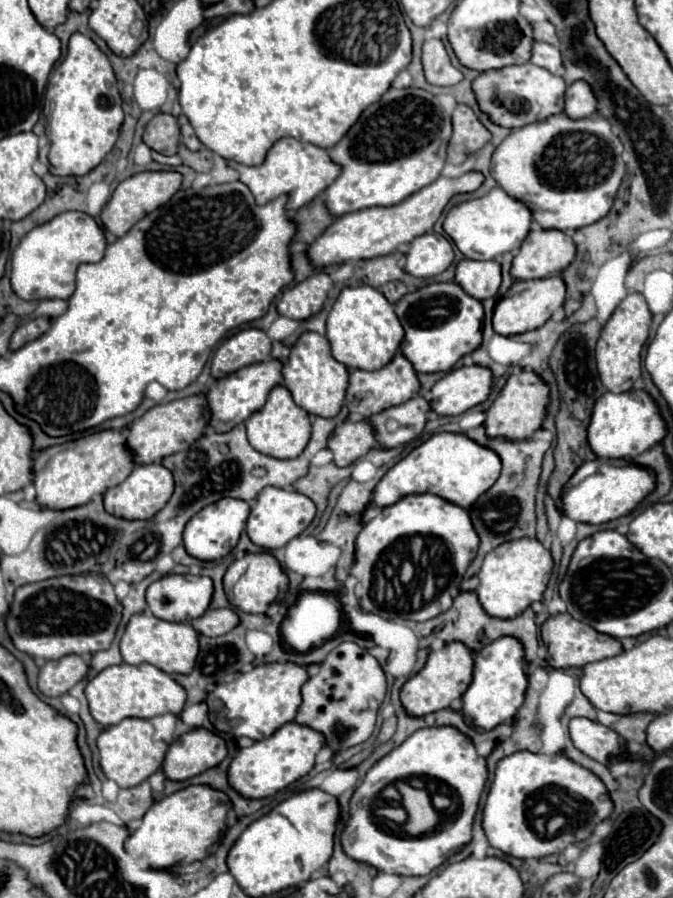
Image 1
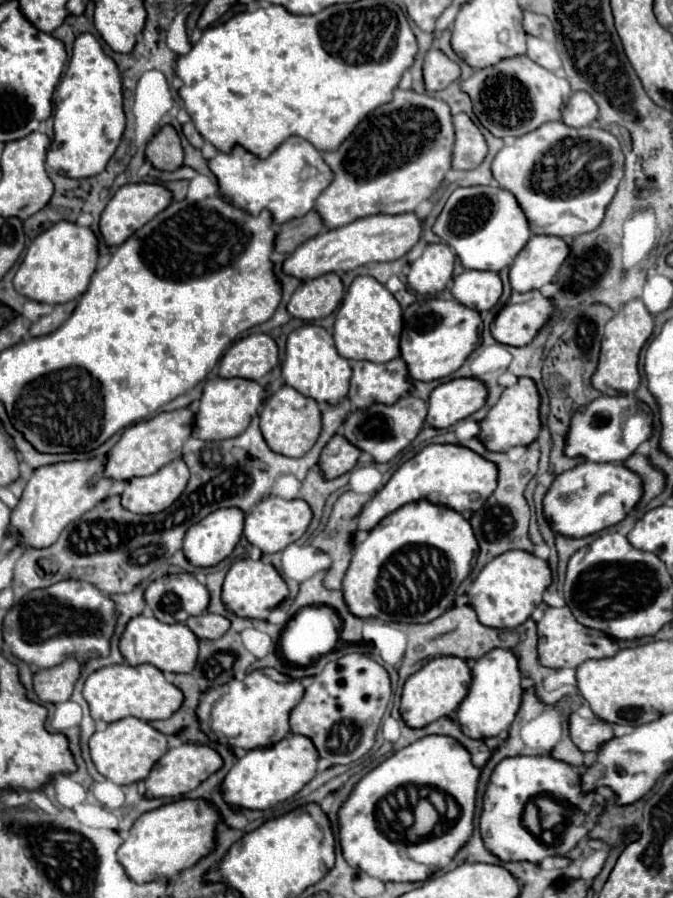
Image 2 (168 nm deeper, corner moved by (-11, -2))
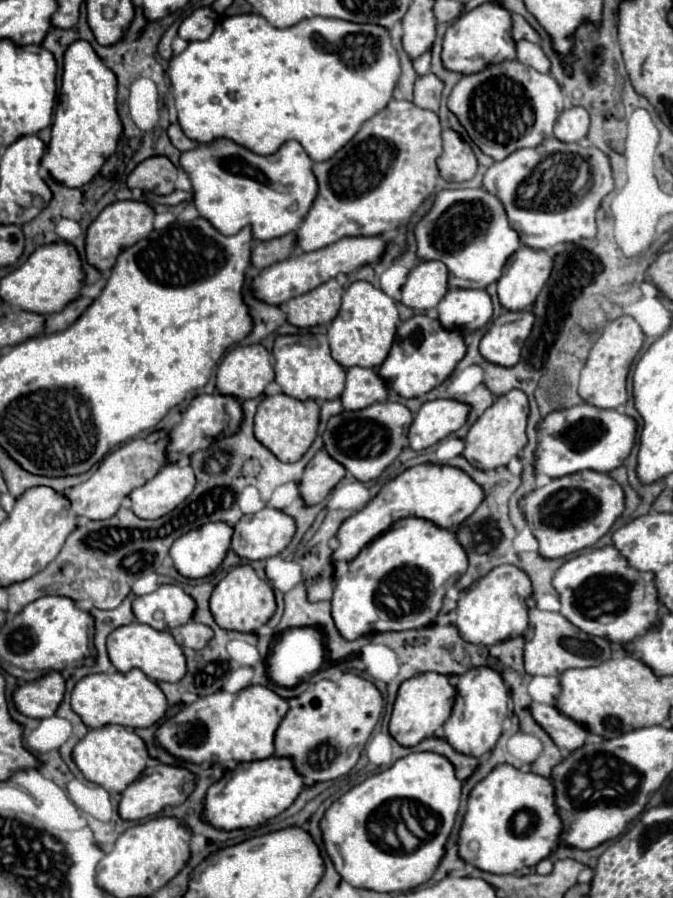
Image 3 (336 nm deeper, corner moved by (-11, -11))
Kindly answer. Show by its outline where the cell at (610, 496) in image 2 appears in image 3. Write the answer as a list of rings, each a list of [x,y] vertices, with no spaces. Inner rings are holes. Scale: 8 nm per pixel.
[[[583,470],[551,480],[547,486],[525,494],[519,500],[519,508],[539,542],[539,556],[563,558],[593,546],[603,534],[609,532],[615,518],[623,512],[623,490],[609,474]]]

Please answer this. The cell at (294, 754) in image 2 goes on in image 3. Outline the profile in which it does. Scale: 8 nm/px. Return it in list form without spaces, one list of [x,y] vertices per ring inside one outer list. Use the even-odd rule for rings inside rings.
[[[271,756],[265,760],[241,762],[235,770],[229,770],[221,780],[209,786],[203,798],[201,818],[219,830],[253,828],[287,810],[301,790],[303,778],[291,770],[291,762],[287,762],[287,758]]]

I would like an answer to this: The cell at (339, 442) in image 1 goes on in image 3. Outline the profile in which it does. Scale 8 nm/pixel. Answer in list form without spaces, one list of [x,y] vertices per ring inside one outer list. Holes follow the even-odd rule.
[[[319,450],[299,480],[299,494],[305,506],[313,506],[325,500],[325,496],[343,480],[345,470],[325,450]]]

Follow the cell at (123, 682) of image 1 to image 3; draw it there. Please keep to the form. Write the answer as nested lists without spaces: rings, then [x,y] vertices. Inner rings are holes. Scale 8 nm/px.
[[[141,670],[131,672],[105,672],[89,674],[81,678],[71,692],[71,708],[83,720],[87,728],[99,728],[107,724],[121,724],[129,728],[147,728],[163,718],[167,710],[165,694],[149,680]]]

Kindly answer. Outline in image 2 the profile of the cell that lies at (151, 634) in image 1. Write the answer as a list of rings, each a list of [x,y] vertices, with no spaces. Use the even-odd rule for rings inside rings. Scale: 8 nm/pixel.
[[[137,615],[127,623],[127,629],[121,637],[119,649],[129,665],[141,665],[141,663],[151,663],[161,671],[171,671],[171,673],[191,673],[197,665],[197,655],[199,655],[199,639],[195,633],[183,625],[183,623],[161,623],[153,615]]]

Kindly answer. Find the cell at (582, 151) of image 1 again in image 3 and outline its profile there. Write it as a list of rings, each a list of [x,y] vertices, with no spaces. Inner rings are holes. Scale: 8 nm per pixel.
[[[547,138],[543,146],[517,150],[503,162],[489,166],[483,186],[501,200],[521,244],[533,250],[549,250],[563,242],[595,236],[595,214],[601,200],[613,190],[613,176],[609,158],[601,150]]]

